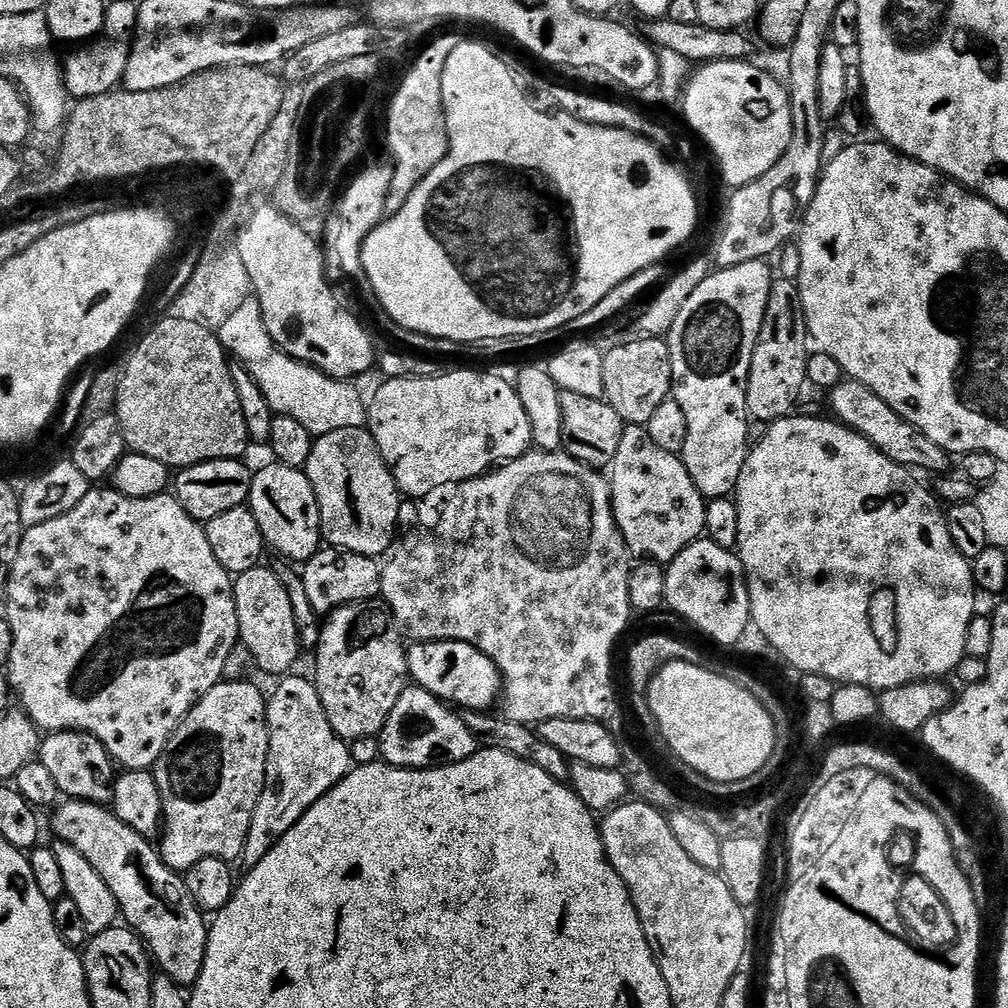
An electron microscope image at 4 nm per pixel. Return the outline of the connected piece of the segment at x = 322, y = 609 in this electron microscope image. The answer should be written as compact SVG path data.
M331 546L321 547L319 552L302 564L306 594L310 597L310 606L314 606L318 614L333 612L335 608L347 604L366 604L375 601L381 595L381 571L381 565L373 557Z

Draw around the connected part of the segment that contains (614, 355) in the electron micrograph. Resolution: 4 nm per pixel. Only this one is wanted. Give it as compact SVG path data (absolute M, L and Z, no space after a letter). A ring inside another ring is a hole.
M655 336L638 339L628 340L604 352L604 399L614 406L618 418L622 418L625 425L647 426L658 408L672 395L672 363L667 339Z

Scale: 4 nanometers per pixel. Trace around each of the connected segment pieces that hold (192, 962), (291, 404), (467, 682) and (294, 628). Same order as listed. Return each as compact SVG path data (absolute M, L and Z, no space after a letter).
M69 799L64 803L51 813L55 839L74 846L74 850L78 850L78 854L83 854L86 862L90 862L90 866L98 870L99 876L114 893L123 923L143 940L155 967L182 986L195 984L198 974L202 974L202 962L206 958L209 925L206 923L205 913L201 912L194 898L190 898L190 890L186 890L183 875L166 866L157 845L149 837L136 833L126 822L120 821L111 807L92 804L88 800Z
M254 299L241 303L218 329L220 345L233 361L239 361L250 372L254 382L265 395L269 406L277 416L289 416L294 422L302 422L312 437L325 436L334 430L363 428L368 423L368 405L355 383L335 380L332 376L311 368L309 364L290 358L270 338L266 322L262 318L262 306Z
M439 640L438 642L416 642L408 648L408 674L411 683L417 688L425 688L430 694L437 696L449 706L457 709L473 708L475 712L483 712L491 709L492 703L499 701L502 696L502 677L498 666L482 650L470 646L466 642L454 642L453 640Z
M261 566L246 570L235 577L236 613L240 627L239 643L246 645L250 654L254 654L261 673L268 672L275 678L291 673L296 659L302 655L298 626L294 622L294 609L290 606L290 594L286 594L286 585L278 578L271 567Z

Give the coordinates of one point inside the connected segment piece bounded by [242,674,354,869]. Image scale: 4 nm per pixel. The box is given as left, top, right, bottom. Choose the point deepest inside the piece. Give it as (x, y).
(306, 757)

